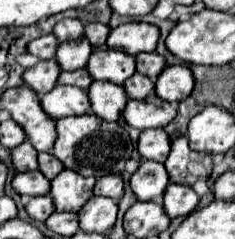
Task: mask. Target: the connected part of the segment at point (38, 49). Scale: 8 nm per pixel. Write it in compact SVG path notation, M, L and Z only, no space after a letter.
M47 34L47 36L41 36L41 38L35 38L33 42L27 44L27 52L37 56L39 60L49 60L55 56L55 48L57 48L59 40L53 36L53 34Z

